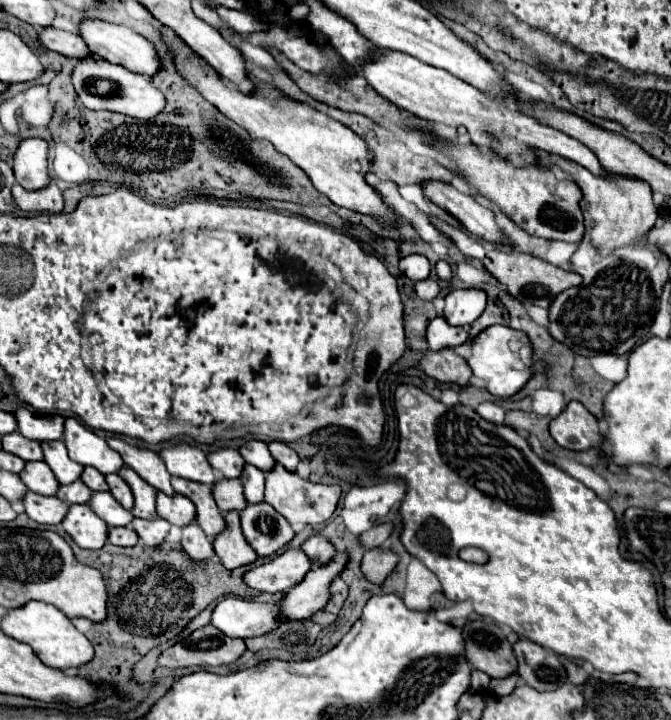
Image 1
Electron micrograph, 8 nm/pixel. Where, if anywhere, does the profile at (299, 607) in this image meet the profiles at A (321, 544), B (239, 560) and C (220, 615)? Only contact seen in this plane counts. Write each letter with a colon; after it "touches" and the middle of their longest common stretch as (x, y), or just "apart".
A: touches (326, 561)
B: apart
C: touches (282, 611)

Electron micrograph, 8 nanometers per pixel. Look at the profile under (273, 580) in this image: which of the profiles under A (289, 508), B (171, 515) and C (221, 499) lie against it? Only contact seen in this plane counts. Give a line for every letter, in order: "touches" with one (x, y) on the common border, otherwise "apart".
A: apart
B: apart
C: apart

